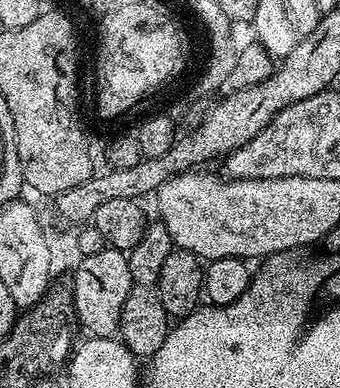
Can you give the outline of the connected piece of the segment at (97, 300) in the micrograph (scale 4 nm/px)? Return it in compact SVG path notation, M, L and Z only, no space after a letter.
M107 247L96 255L80 257L77 262L72 273L72 286L79 328L94 337L112 337L120 324L126 295L130 295L128 258L121 250Z

